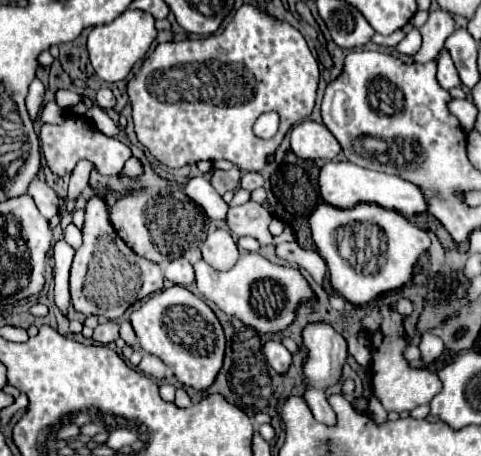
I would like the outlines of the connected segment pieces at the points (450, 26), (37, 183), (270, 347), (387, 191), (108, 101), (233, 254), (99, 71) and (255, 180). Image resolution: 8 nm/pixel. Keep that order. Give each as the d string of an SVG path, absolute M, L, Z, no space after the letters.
M430 11L428 21L418 29L422 35L422 49L414 55L416 63L426 63L438 57L446 37L454 31L454 19L450 17L448 11Z
M34 179L34 181L30 183L30 187L28 187L28 195L34 199L38 211L40 211L46 219L58 215L60 199L58 199L58 195L54 193L54 189L50 189L50 187L46 185L46 181Z
M268 341L264 345L264 355L266 355L270 367L276 373L280 373L280 375L286 375L288 373L290 363L292 363L292 355L290 355L290 351L284 345L280 345L276 341Z
M328 161L320 171L320 195L326 203L348 209L358 203L376 203L384 209L398 211L404 217L428 213L428 201L422 189L398 175L388 175L380 171L372 171L350 161Z
M104 87L104 89L100 89L100 91L98 91L98 95L96 95L96 101L98 101L98 105L100 105L102 109L112 109L112 107L116 105L114 93L112 93L108 87Z
M214 229L202 243L202 257L214 269L232 269L238 261L238 245L228 229Z
M126 9L120 17L116 17L112 23L106 25L96 25L90 35L88 35L88 53L90 53L90 63L96 71L96 75L104 81L122 81L130 75L134 63L146 55L150 49L152 41L156 39L156 27L154 27L154 17L150 13L142 11L132 11Z
M244 173L242 175L242 189L254 191L254 189L258 189L262 185L264 185L264 177L260 173Z

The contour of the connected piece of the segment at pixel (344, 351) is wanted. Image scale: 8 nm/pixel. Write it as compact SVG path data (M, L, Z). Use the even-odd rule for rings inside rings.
M312 323L304 329L302 333L304 337L304 349L306 349L306 363L304 363L304 375L308 381L308 389L306 389L306 403L314 415L314 419L318 423L324 423L328 427L336 425L336 413L334 409L328 405L324 389L338 383L340 381L340 373L342 373L342 365L346 363L348 357L348 345L344 341L344 337L340 333L336 333L330 325L326 323Z

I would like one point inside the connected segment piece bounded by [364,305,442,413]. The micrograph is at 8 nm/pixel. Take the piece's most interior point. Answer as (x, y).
(397, 386)

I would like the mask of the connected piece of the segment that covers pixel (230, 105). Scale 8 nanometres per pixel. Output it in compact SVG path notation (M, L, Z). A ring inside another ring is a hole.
M244 3L222 33L160 43L142 63L142 69L128 81L128 95L134 109L134 129L138 141L166 167L178 169L198 161L226 159L242 171L262 171L266 155L274 153L288 129L312 115L318 89L318 63L306 39L286 21L276 19L266 9ZM268 111L280 115L280 129L272 139L254 135L254 121Z

